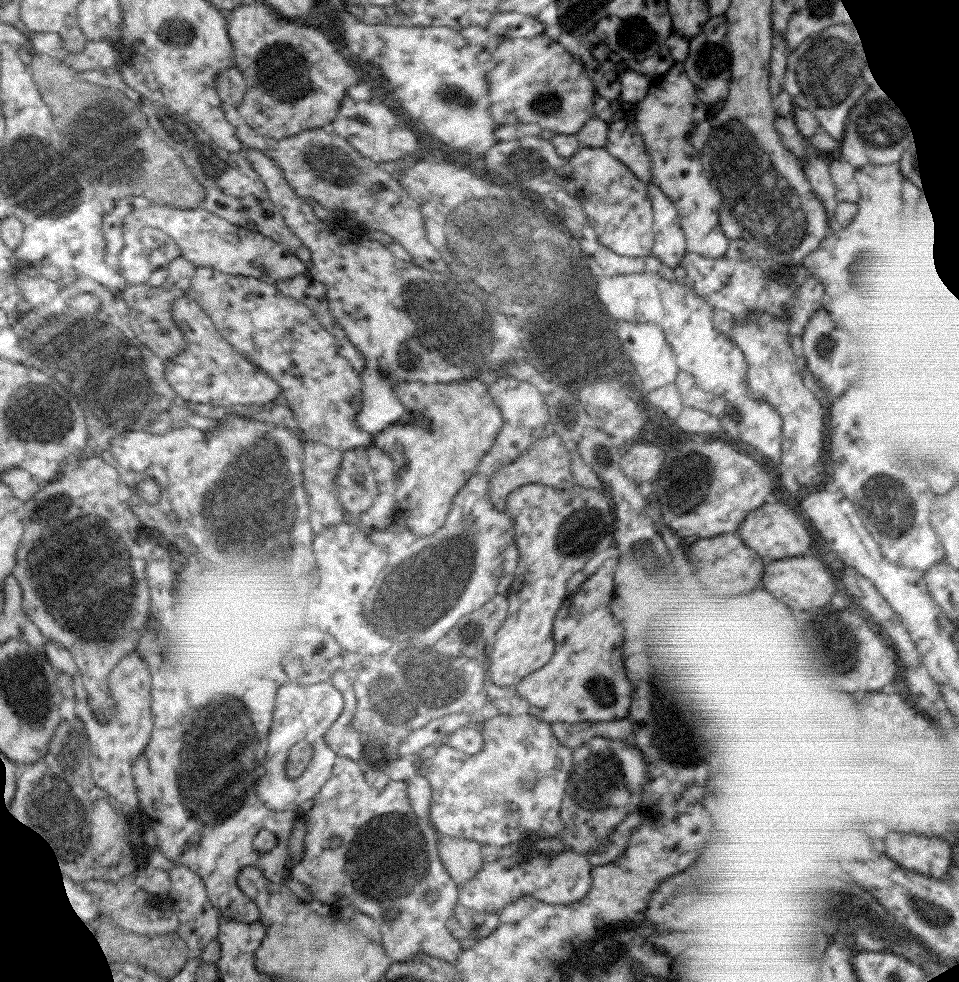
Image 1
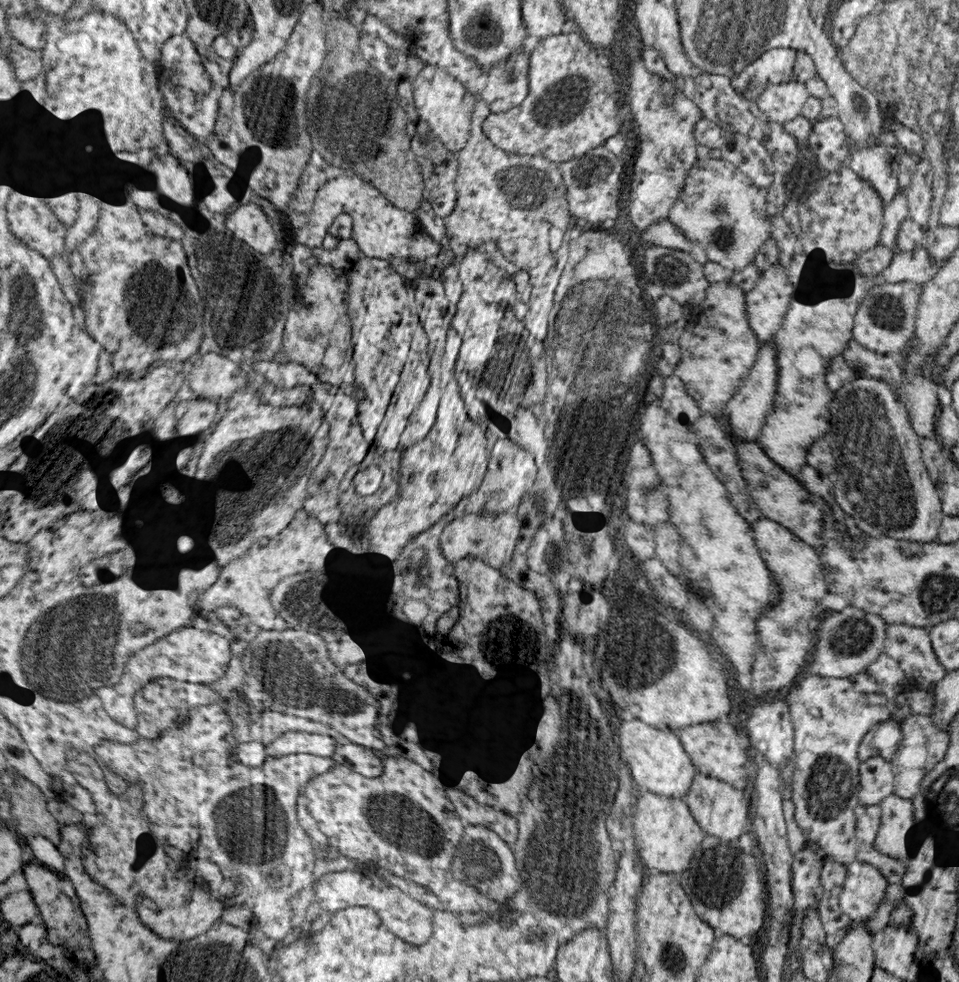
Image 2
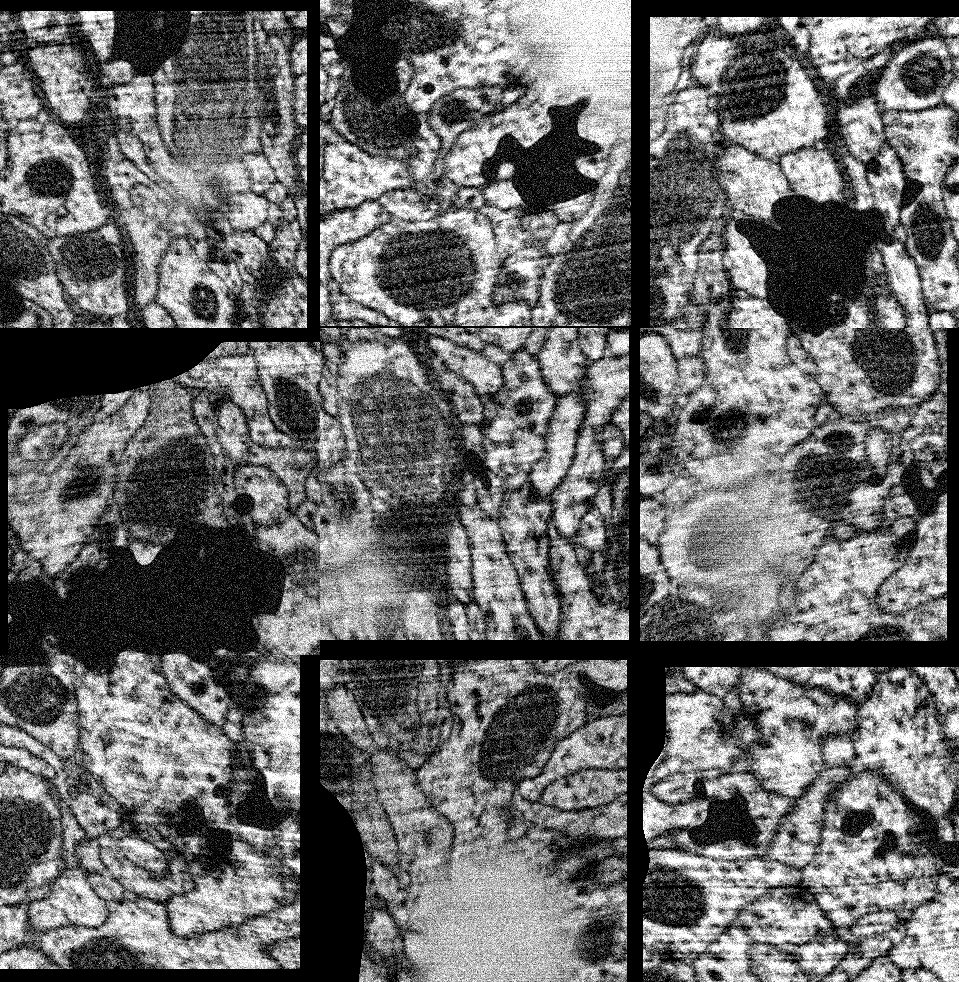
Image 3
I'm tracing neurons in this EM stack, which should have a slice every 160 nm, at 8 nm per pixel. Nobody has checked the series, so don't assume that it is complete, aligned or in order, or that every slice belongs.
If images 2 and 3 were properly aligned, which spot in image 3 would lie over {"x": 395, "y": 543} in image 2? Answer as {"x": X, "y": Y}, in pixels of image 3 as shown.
{"x": 183, "y": 926}

